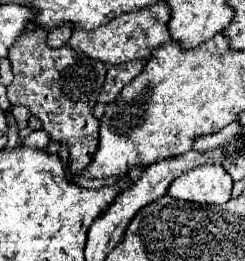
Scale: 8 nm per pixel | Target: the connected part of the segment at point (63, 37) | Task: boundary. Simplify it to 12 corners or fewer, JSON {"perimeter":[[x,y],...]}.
{"perimeter":[[73,24],[49,30],[47,44],[59,48],[69,42]]}

